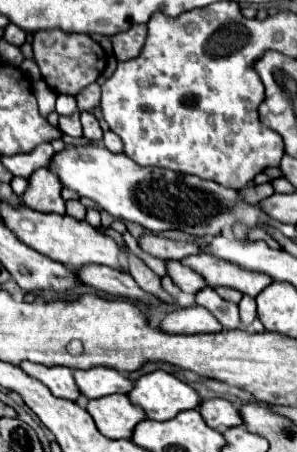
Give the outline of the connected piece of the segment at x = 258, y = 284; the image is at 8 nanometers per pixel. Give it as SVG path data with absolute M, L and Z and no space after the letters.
M199 253L181 259L181 264L195 269L195 273L203 275L209 287L231 287L251 297L257 297L269 283L269 277L263 273L251 273L241 269L235 263L219 261L217 257L207 257L207 253Z

